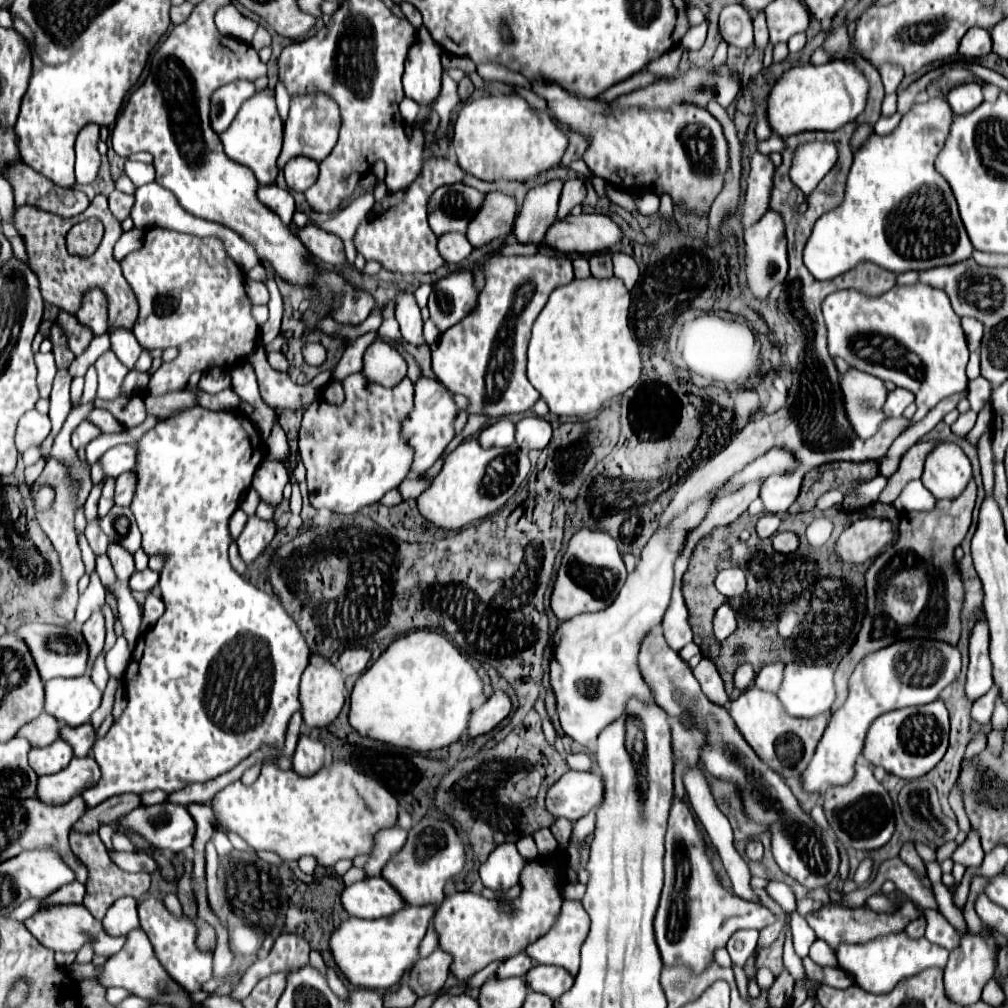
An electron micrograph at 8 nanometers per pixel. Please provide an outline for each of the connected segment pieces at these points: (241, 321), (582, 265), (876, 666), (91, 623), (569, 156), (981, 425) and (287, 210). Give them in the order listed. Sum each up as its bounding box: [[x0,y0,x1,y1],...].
[[119,227,259,397],[573,257,591,279],[803,639,961,793],[83,613,105,673],[555,119,589,165],[967,403,991,447],[257,185,295,225]]

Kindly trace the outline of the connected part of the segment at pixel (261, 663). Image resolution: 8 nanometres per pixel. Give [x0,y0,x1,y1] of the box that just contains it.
[83,405,309,807]

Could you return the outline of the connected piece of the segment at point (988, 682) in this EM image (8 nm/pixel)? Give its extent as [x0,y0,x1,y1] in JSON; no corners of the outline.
[965,617,993,701]

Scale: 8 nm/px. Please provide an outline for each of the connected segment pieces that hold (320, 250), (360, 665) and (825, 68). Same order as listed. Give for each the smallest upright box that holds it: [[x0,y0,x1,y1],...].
[[299,223,345,267],[339,649,371,675],[767,61,867,137]]

